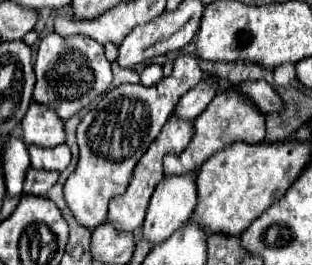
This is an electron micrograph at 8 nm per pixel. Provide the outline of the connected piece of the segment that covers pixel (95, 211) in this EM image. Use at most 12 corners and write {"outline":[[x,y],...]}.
{"outline":[[196,58],[150,88],[120,84],[76,130],[64,200],[106,222],[134,166],[200,80]]}

